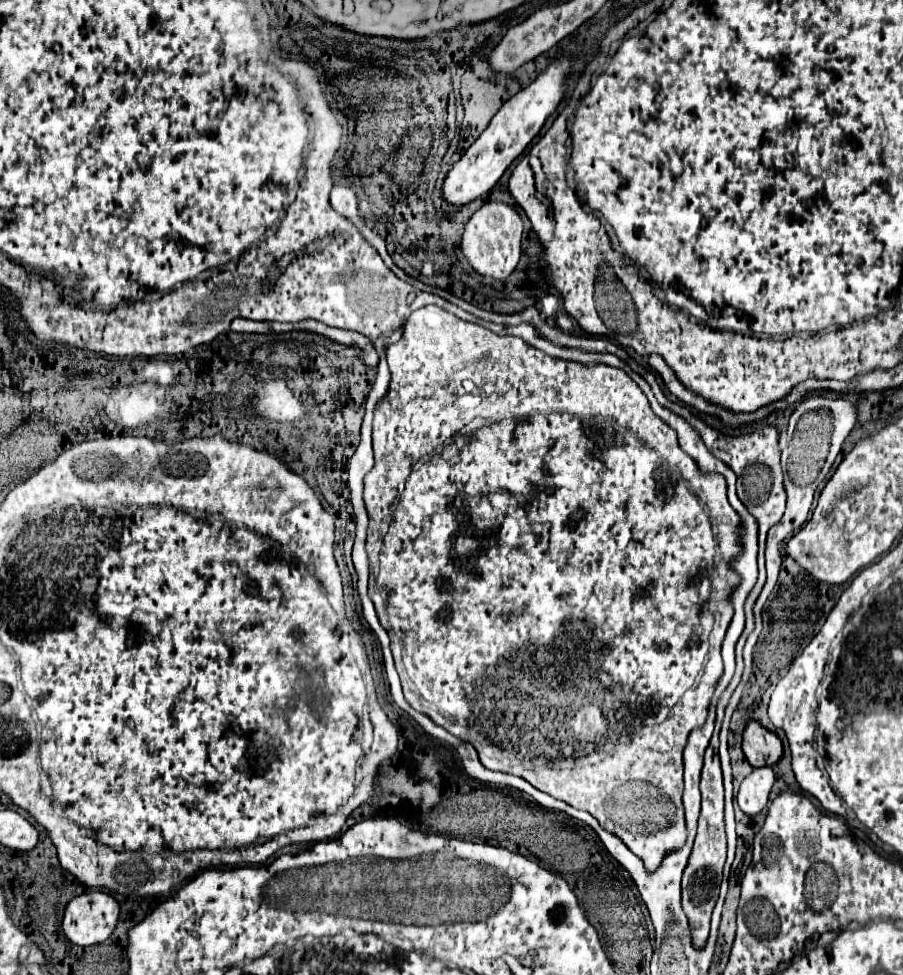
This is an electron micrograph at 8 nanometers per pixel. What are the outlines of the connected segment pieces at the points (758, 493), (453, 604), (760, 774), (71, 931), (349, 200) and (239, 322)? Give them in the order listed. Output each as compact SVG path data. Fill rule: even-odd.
M563 333L563 341L565 347L571 347L571 349L585 349L585 351L597 351L597 353L613 353L617 355L621 361L625 361L633 371L637 371L641 377L645 377L645 381L651 385L657 401L667 407L669 411L673 411L675 415L683 417L703 439L705 447L711 451L713 457L721 459L727 467L731 467L737 475L737 495L739 499L743 501L743 505L747 507L747 511L757 519L757 525L759 525L759 561L763 561L763 551L765 551L765 537L767 537L767 531L769 527L773 527L781 517L783 517L783 511L785 511L785 489L783 489L783 473L781 473L781 465L779 465L779 445L777 445L777 429L775 427L759 427L755 429L753 433L749 435L743 435L743 437L729 437L729 435L723 435L711 427L707 427L703 421L699 421L691 411L689 407L681 407L681 405L675 405L661 389L661 385L657 383L655 375L649 373L647 369L643 369L641 365L637 365L621 347L613 345L611 341L601 341L601 339L593 339L593 337L577 337L577 335L569 335L569 333Z
M427 305L409 315L403 327L403 337L387 349L387 361L391 369L391 389L374 412L372 445L375 463L364 478L363 499L369 515L367 548L379 561L376 567L373 564L368 594L381 625L389 634L405 699L413 709L425 713L453 735L471 743L487 769L501 767L503 773L509 773L509 759L521 759L533 735L537 735L537 743L545 743L545 739L553 739L553 743L569 743L569 747L573 747L573 751L569 751L573 759L553 759L553 771L549 771L545 779L537 779L537 783L531 785L569 803L575 809L589 811L603 829L617 835L627 849L645 863L645 869L653 873L667 853L685 845L687 829L681 803L683 747L689 731L705 723L713 683L721 677L724 669L721 641L733 615L727 591L731 585L735 587L737 581L733 581L731 573L725 571L727 577L717 579L715 575L711 585L709 571L713 567L717 545L725 565L729 565L733 555L741 551L737 537L739 519L727 501L725 479L721 475L705 475L703 471L697 471L697 463L693 463L693 459L679 449L677 433L669 425L661 423L657 415L653 415L643 391L621 369L607 365L581 367L581 363L551 359L549 355L525 345L519 337L495 335L481 325L457 319L453 313L437 305ZM504 416L503 421L489 425ZM709 517L717 527L715 537ZM533 661L543 661L543 679L529 677L529 671L533 671ZM579 673L589 675L587 679L579 681Z
M771 767L753 769L753 773L743 779L739 795L737 795L737 803L739 803L741 811L749 817L763 811L769 801L773 783L775 783L775 773Z
M103 891L73 897L63 915L61 929L75 945L87 947L109 939L119 919L119 903Z
M341 185L333 187L333 189L331 189L329 203L331 203L331 207L333 207L339 215L343 215L345 219L349 219L361 233L367 229L367 227L365 227L365 221L359 219L359 209L357 209L359 201L357 201L357 195L355 195L353 189L341 187Z
M233 319L231 329L237 333L271 333L269 323L253 323L249 319Z

